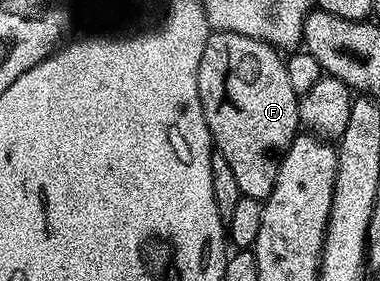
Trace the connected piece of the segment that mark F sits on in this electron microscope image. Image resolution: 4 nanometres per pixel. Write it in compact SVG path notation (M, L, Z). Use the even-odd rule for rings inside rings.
M224 30L214 31L209 36L205 52L201 56L197 88L214 149L225 156L229 169L237 180L237 188L241 188L245 198L267 198L269 192L273 192L273 184L277 184L277 172L283 154L301 130L300 95L295 94L289 84L284 55L268 42Z

